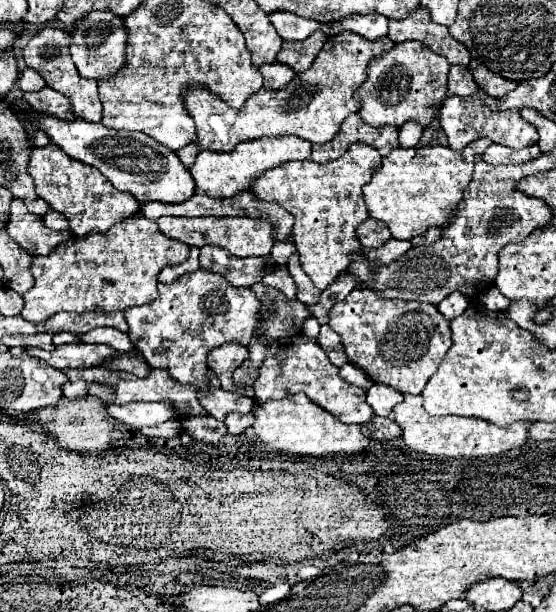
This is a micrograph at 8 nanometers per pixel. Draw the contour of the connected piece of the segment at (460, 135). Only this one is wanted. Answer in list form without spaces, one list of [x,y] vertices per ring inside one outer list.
[[[460,96],[446,98],[440,108],[440,126],[442,124],[444,124],[442,130],[448,136],[448,146],[456,152],[462,152],[464,146],[468,146],[478,138],[490,138],[492,142],[508,148],[524,148],[538,142],[536,126],[522,120],[522,116],[516,110],[510,112],[490,110],[484,102],[480,102],[480,98],[460,98]]]

